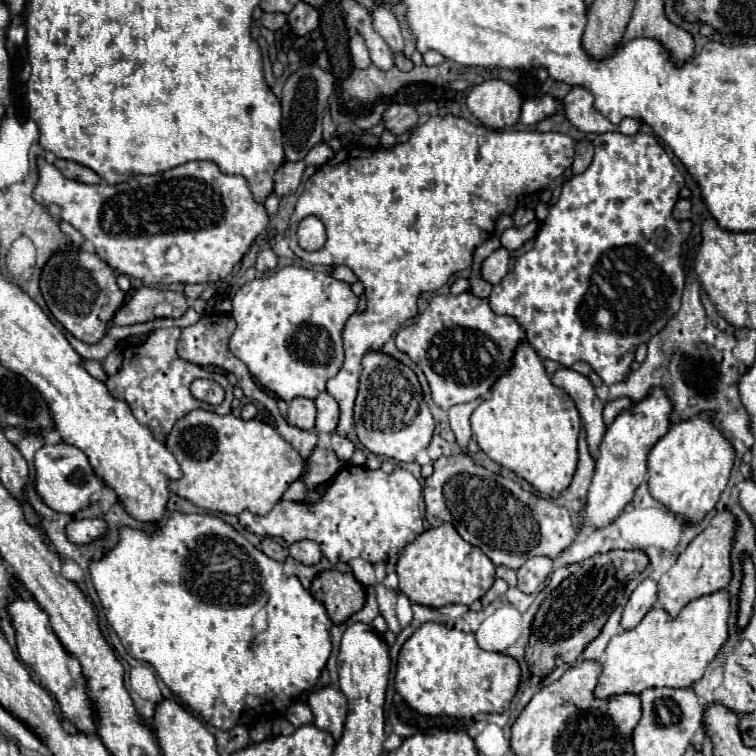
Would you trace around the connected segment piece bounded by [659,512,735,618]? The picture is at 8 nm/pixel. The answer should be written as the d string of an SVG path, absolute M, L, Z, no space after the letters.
M717 512L707 528L697 534L695 540L689 542L685 550L679 552L675 564L661 576L659 580L659 604L661 608L671 616L677 618L677 614L687 606L691 600L697 600L701 596L719 592L729 586L731 582L731 542L733 542L733 528L735 518L729 512Z

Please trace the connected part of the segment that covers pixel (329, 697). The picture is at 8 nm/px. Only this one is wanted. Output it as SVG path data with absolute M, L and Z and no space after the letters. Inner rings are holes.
M331 686L321 688L309 696L309 706L315 714L315 726L319 730L331 732L331 736L339 740L347 716L347 698L343 692Z

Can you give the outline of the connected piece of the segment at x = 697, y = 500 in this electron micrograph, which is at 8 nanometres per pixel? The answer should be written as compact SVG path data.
M699 414L687 422L679 422L669 426L669 432L653 446L653 450L649 452L649 494L661 502L667 510L671 510L673 514L679 514L685 524L697 524L705 518L707 512L711 512L723 492L723 488L727 486L731 468L733 468L733 446L721 436L721 432L717 428L713 428L709 414Z

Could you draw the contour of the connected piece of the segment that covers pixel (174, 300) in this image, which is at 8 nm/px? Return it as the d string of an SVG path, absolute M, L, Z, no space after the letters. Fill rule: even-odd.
M143 286L131 294L131 298L119 308L113 318L117 326L129 326L137 322L147 322L155 318L181 318L189 308L189 302L179 292L157 290Z

